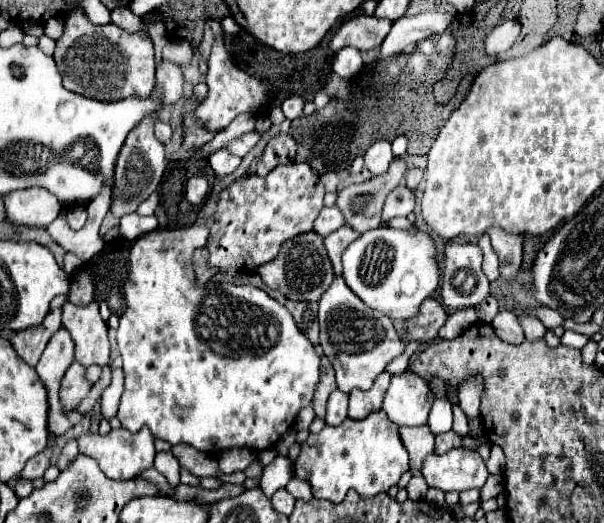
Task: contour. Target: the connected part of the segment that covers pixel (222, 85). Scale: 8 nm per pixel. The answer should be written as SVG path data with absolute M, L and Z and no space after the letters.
M215 40L213 46L211 46L211 56L207 60L209 64L209 72L207 72L207 86L209 86L209 92L207 92L207 98L195 108L195 120L201 128L205 130L211 130L211 132L221 132L225 130L239 114L243 112L257 112L261 108L261 104L265 102L265 96L267 96L267 84L261 82L259 78L255 76L249 76L245 74L243 70L239 70L233 62L223 40Z

